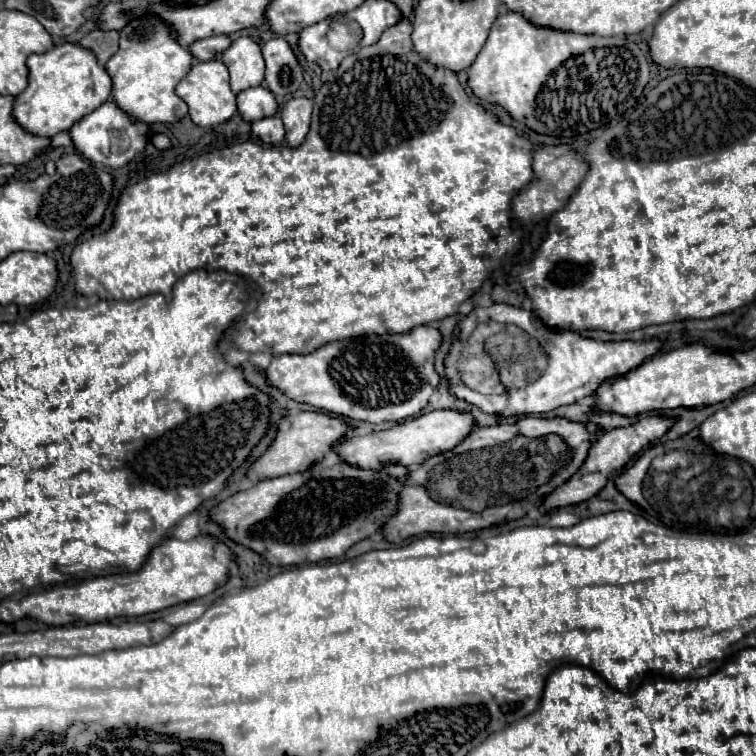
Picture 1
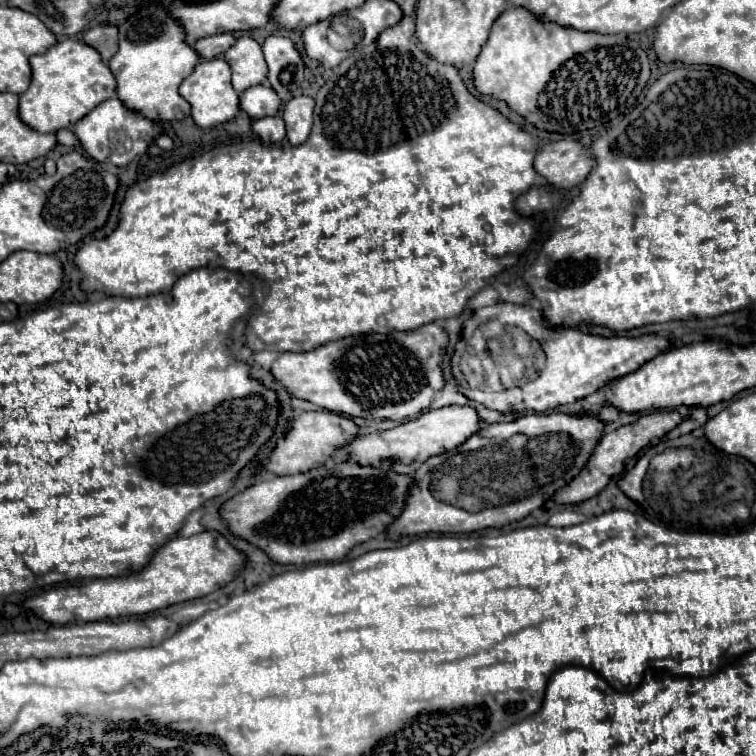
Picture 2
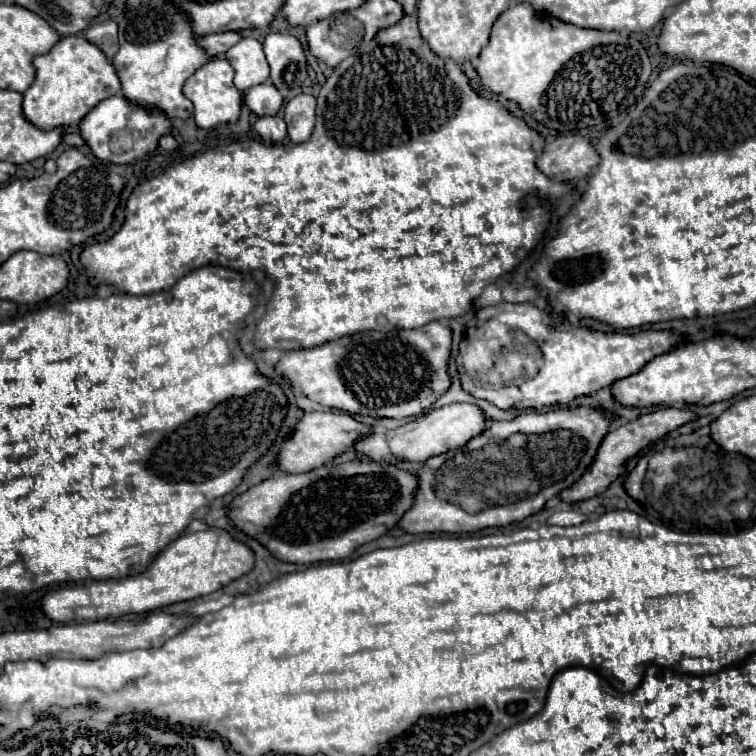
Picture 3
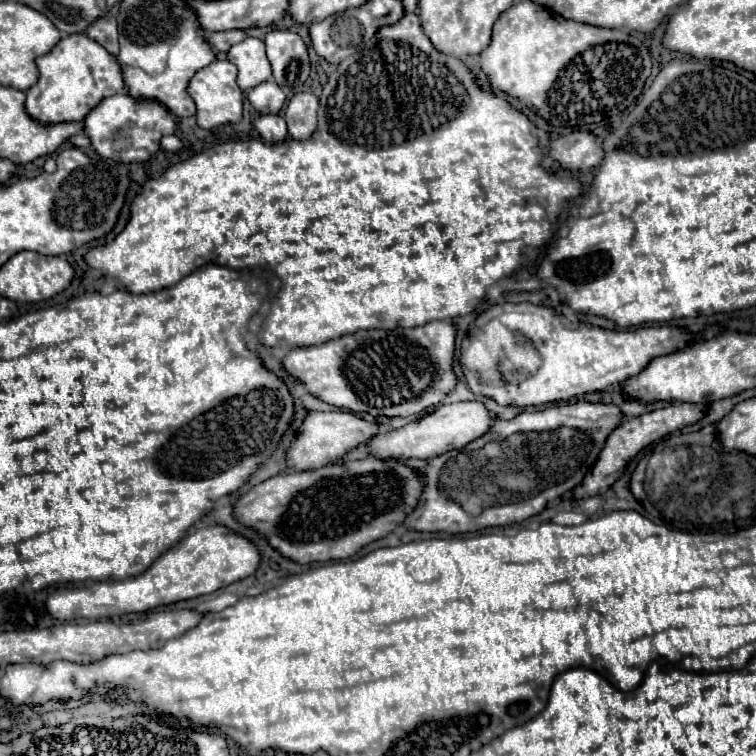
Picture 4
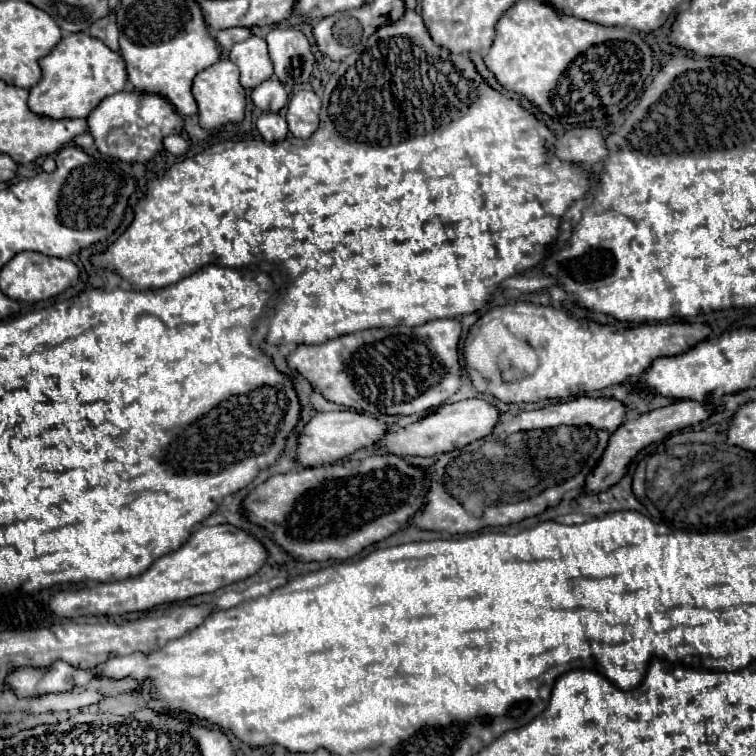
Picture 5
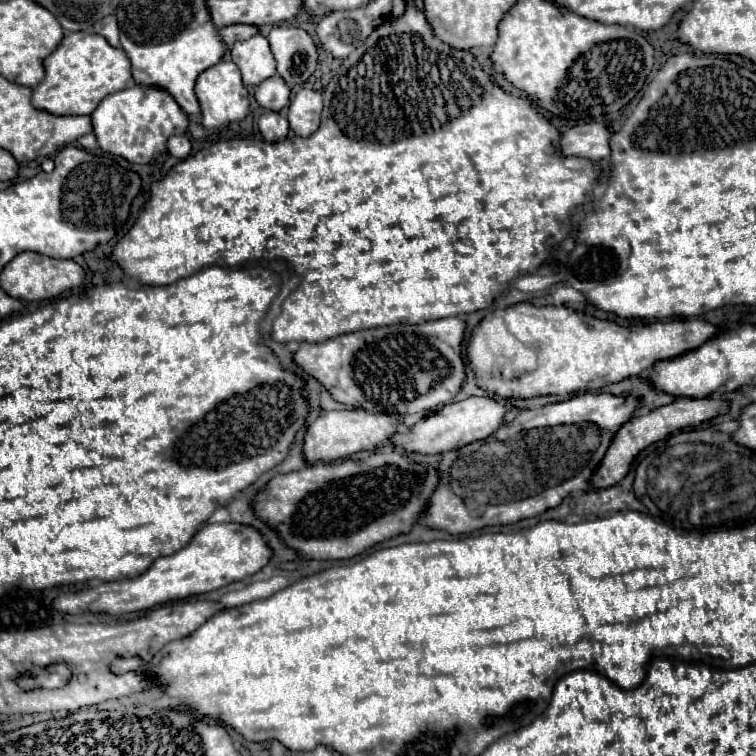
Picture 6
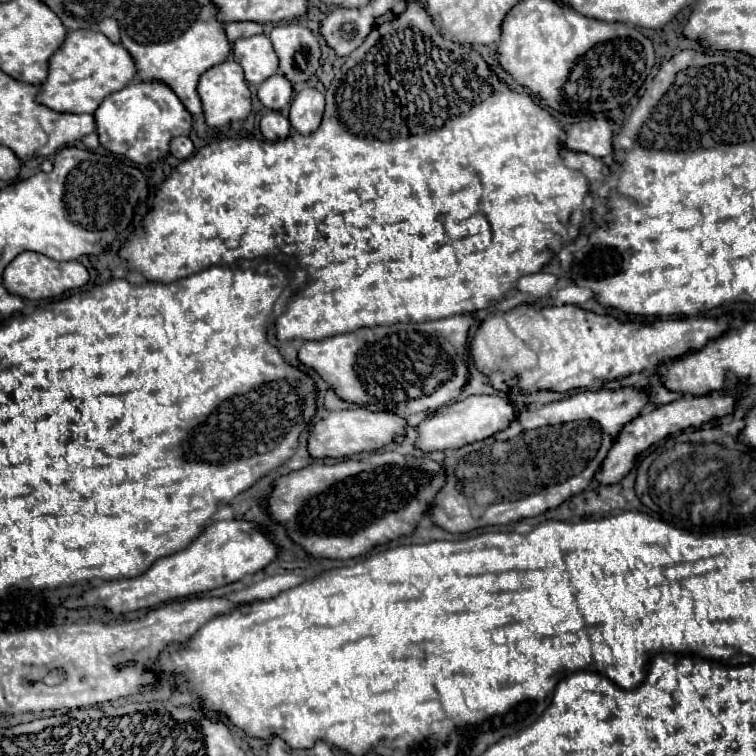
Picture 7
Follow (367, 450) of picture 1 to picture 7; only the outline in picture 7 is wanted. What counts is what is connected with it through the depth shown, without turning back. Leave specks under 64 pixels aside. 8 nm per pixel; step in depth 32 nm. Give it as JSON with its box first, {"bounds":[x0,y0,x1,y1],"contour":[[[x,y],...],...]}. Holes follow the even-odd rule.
{"bounds":[416,394,520,452],"contour":[[[482,394],[482,396],[468,396],[462,402],[454,402],[450,406],[440,408],[436,414],[428,416],[416,430],[420,434],[418,438],[418,448],[424,452],[434,452],[434,450],[446,450],[446,448],[462,448],[464,444],[486,440],[494,436],[496,432],[506,430],[516,414],[520,412],[520,406],[510,402],[504,394]]]}

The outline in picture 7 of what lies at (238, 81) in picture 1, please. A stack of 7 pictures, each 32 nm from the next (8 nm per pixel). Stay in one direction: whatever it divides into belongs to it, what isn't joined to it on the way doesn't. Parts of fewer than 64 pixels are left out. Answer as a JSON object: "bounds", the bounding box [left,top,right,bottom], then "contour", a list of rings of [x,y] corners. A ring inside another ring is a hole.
{"bounds":[234,34,280,86],"contour":[[[266,34],[240,38],[234,42],[234,60],[244,68],[246,82],[258,86],[278,72],[280,60],[274,52],[272,40]]]}

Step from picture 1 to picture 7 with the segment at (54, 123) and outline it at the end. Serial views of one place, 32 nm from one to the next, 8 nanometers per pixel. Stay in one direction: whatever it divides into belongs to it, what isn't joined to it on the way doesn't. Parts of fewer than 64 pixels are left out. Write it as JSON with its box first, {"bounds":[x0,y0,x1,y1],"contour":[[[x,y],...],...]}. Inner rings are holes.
{"bounds":[38,30,136,114],"contour":[[[70,30],[66,42],[50,60],[50,74],[38,100],[56,112],[92,114],[108,94],[134,82],[136,74],[136,62],[122,44],[110,42],[100,30]]]}

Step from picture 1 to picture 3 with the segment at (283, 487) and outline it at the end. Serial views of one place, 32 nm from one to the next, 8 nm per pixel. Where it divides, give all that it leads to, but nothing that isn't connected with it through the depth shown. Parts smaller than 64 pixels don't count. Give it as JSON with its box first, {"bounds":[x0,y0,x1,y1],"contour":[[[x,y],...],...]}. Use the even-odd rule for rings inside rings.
{"bounds":[228,458,418,564],"contour":[[[370,458],[344,462],[340,466],[322,466],[304,474],[280,474],[252,486],[248,492],[236,496],[230,504],[228,516],[232,522],[260,540],[276,558],[294,564],[314,564],[348,558],[358,546],[372,542],[390,532],[402,516],[412,508],[418,492],[418,478],[396,464],[380,464]]]}

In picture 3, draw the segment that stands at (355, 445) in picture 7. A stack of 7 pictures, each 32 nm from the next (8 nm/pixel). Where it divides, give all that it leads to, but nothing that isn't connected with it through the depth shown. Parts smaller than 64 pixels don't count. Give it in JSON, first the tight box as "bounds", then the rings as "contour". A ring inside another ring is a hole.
{"bounds":[280,412,372,472],"contour":[[[306,412],[298,422],[292,438],[280,450],[280,470],[282,472],[310,472],[326,466],[330,460],[352,448],[360,438],[372,434],[372,426],[358,422],[346,412]]]}

